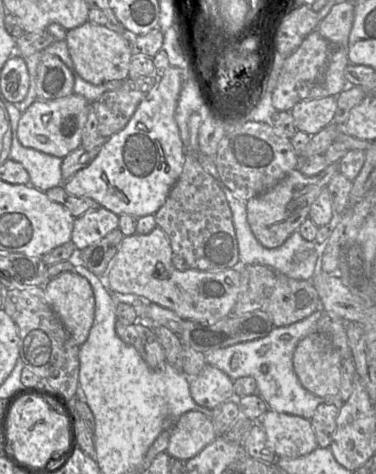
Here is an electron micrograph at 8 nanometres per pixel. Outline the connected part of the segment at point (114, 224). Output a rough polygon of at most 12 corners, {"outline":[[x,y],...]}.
{"outline":[[99,207],[75,218],[71,241],[78,252],[119,226]]}

